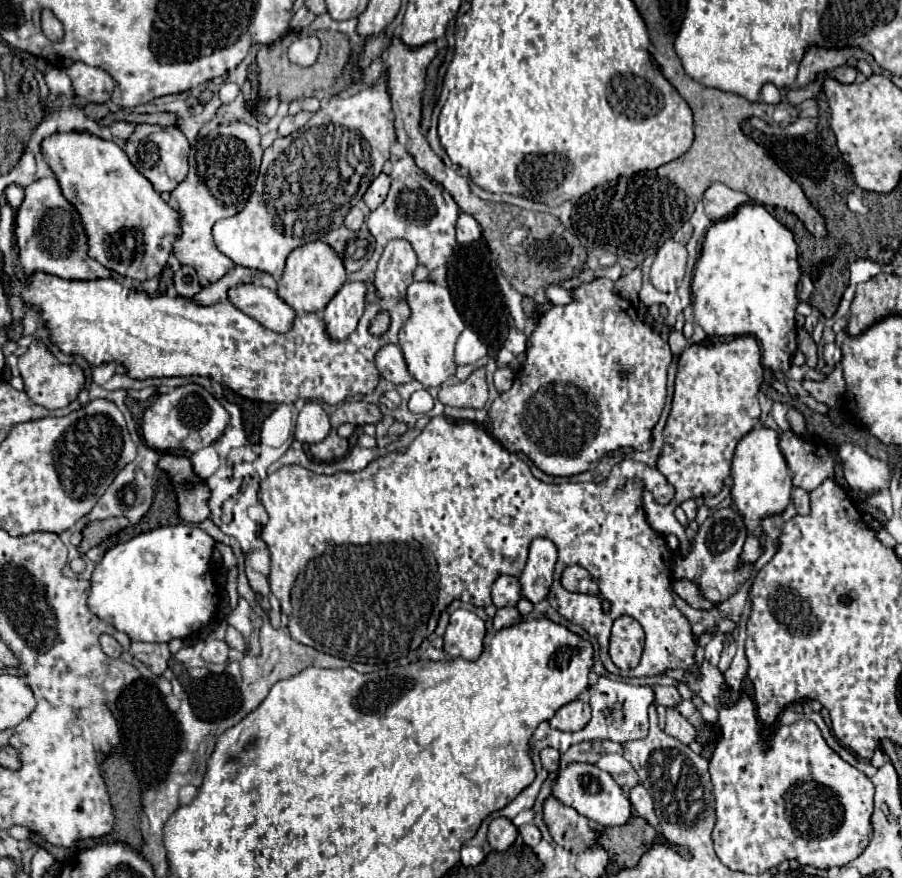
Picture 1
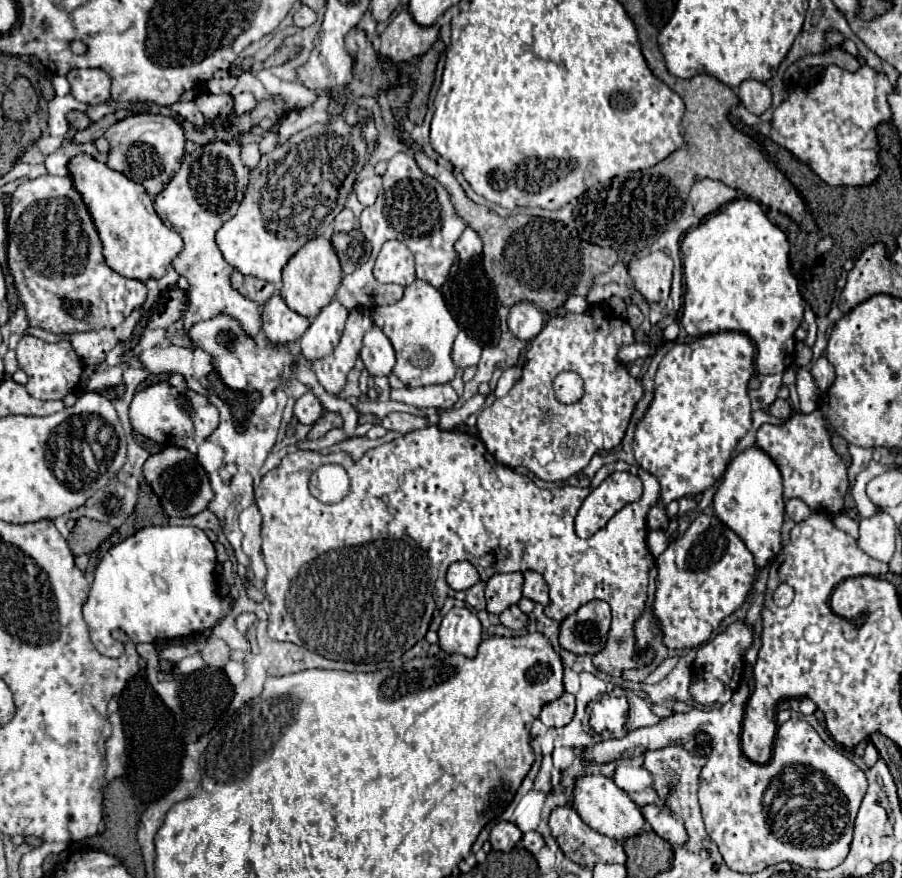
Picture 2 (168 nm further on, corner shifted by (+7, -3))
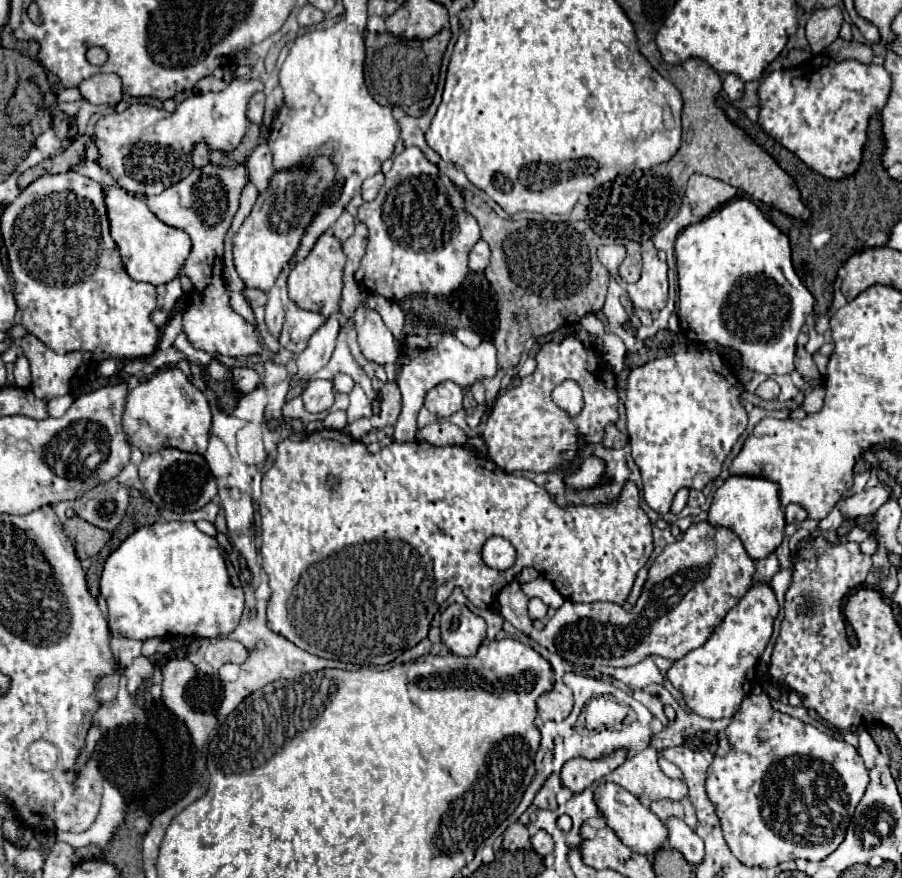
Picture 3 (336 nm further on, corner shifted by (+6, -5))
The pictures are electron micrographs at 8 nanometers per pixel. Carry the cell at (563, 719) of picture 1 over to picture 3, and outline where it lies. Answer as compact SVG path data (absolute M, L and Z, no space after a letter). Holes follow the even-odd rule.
M556 682L552 692L548 694L542 694L538 700L538 716L546 722L546 720L554 720L554 722L562 722L564 718L570 716L572 712L572 706L574 706L574 700L572 700L572 690L562 684L562 682Z

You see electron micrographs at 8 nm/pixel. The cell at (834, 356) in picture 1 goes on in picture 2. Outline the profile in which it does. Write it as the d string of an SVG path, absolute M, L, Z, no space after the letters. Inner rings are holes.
M821 356L821 358L813 364L811 376L813 376L813 380L815 380L815 384L817 384L817 388L819 388L821 392L825 392L825 390L835 382L835 370L833 370L833 366L827 362L825 356Z

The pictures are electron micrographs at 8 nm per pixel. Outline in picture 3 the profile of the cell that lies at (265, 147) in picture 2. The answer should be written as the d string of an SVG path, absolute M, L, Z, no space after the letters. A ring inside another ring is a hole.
M268 144L256 146L256 150L250 154L246 160L246 168L250 174L250 180L256 184L258 190L264 190L268 186L270 176L274 174L274 164L272 164L272 152Z

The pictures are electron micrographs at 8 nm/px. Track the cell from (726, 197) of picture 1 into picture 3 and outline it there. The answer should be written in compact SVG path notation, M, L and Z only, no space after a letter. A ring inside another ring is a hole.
M692 174L688 180L686 200L690 202L692 214L698 220L706 218L712 210L726 204L734 196L736 196L736 188L732 188L726 182L720 182L720 180L702 176L702 174Z

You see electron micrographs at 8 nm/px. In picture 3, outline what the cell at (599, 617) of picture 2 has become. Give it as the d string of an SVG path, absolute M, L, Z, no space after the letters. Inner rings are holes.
M694 522L678 542L668 544L668 546L662 550L662 554L654 560L654 564L652 564L652 568L650 568L650 572L648 572L648 580L646 580L646 584L644 584L644 590L642 590L642 594L640 594L636 606L632 608L632 612L624 612L620 606L610 606L608 602L578 604L578 602L566 600L564 606L560 606L560 608L556 610L556 614L550 618L550 622L546 624L546 628L536 634L534 640L536 640L538 644L542 644L544 648L548 648L550 652L562 656L564 660L568 660L568 662L572 662L572 664L584 664L584 666L590 666L590 668L596 668L596 666L632 666L632 664L640 662L640 660L646 658L646 656L662 656L662 658L670 658L670 660L680 660L680 658L684 658L690 650L700 648L700 646L712 636L712 632L716 630L716 626L720 626L720 622L724 620L724 616L728 614L728 610L732 610L732 606L736 606L736 602L740 602L740 598L750 590L754 572L756 572L756 568L754 568L752 558L748 556L748 552L746 552L746 548L744 548L744 544L740 542L740 538L738 538L730 528L712 526L710 522Z

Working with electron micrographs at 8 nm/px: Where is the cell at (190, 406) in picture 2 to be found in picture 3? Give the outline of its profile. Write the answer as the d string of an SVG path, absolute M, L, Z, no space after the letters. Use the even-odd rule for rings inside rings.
M166 368L156 372L150 380L140 382L128 396L122 428L130 442L136 442L144 452L156 452L162 448L178 448L184 452L204 454L208 444L208 432L212 426L212 414L204 394L194 388L182 370Z

